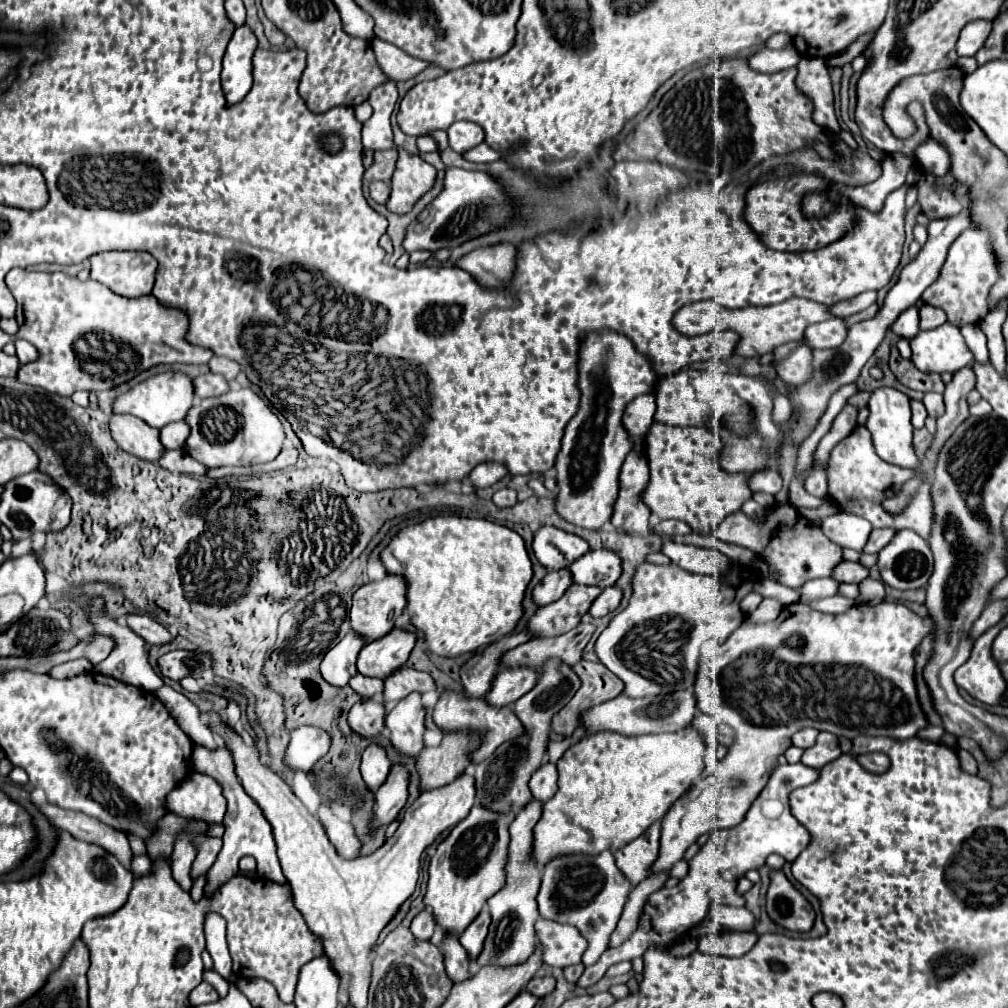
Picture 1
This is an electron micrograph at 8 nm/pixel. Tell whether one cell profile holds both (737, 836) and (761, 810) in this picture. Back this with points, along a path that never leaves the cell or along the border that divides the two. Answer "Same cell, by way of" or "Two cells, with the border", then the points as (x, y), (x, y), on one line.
Same cell, by way of (750, 825)

